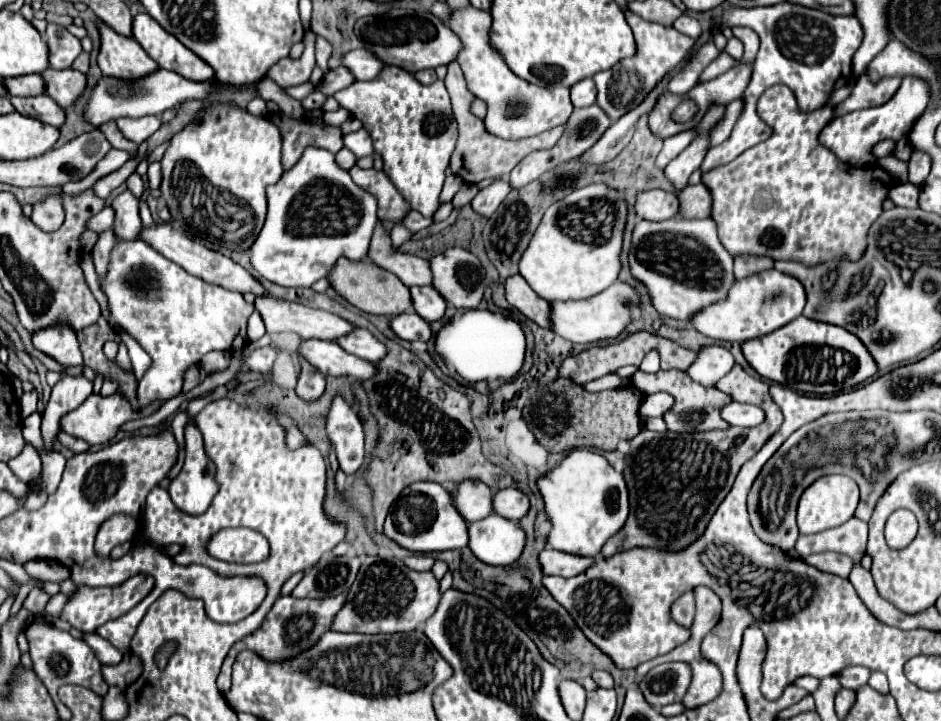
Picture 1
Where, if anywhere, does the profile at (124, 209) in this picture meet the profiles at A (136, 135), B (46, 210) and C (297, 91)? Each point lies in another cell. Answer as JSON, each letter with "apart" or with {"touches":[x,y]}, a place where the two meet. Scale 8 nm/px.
{"A":"apart","B":"apart","C":"apart"}

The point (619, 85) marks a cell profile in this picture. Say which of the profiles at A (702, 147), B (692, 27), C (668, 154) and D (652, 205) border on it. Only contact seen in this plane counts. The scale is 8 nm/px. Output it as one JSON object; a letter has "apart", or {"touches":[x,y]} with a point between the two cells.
{"A":"apart","B":{"touches":[683,33]},"C":"apart","D":"apart"}

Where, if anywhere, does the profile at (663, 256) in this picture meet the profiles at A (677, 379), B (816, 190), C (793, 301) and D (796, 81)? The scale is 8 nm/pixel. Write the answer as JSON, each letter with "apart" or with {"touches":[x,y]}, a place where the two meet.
{"A":"apart","B":{"touches":[719,237]},"C":{"touches":[713,303]},"D":"apart"}

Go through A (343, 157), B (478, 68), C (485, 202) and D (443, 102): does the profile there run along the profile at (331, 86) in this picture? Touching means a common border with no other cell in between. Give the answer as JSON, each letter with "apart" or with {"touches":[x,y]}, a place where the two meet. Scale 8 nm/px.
{"A":"apart","B":"apart","C":"apart","D":{"touches":[343,88]}}

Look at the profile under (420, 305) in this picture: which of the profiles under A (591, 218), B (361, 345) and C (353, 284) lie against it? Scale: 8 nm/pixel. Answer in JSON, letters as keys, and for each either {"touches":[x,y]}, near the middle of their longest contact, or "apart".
{"A":"apart","B":"apart","C":{"touches":[411,299]}}

